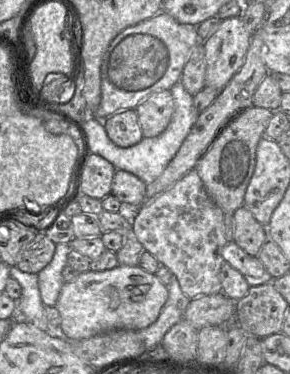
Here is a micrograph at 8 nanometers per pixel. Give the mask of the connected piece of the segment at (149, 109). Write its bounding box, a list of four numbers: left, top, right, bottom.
[136,90,174,138]

